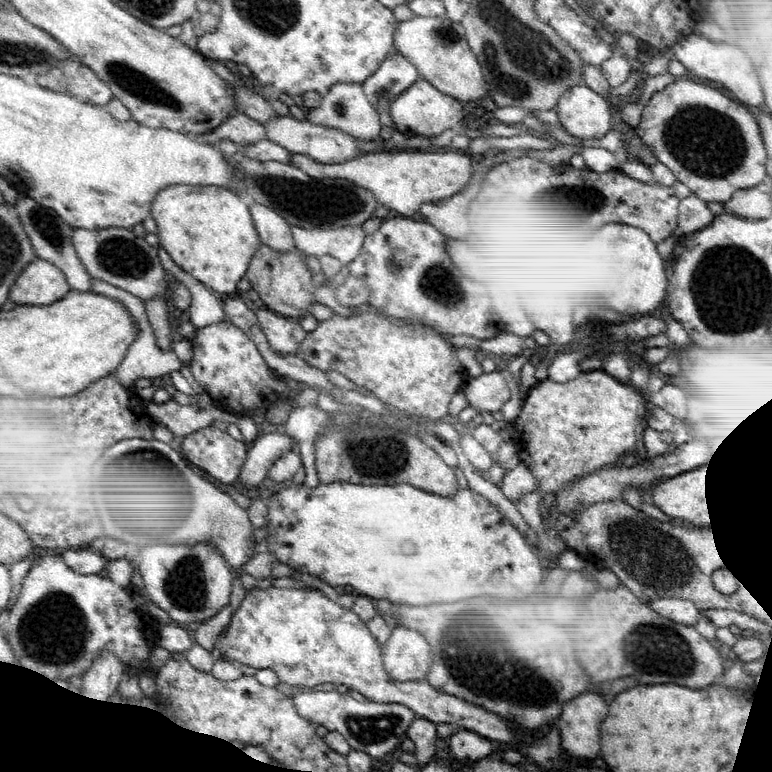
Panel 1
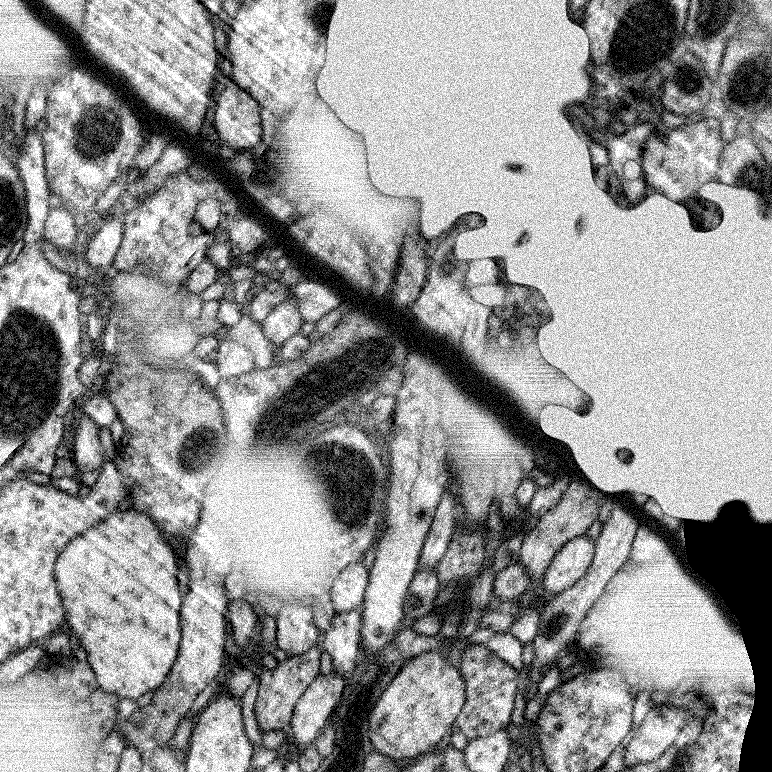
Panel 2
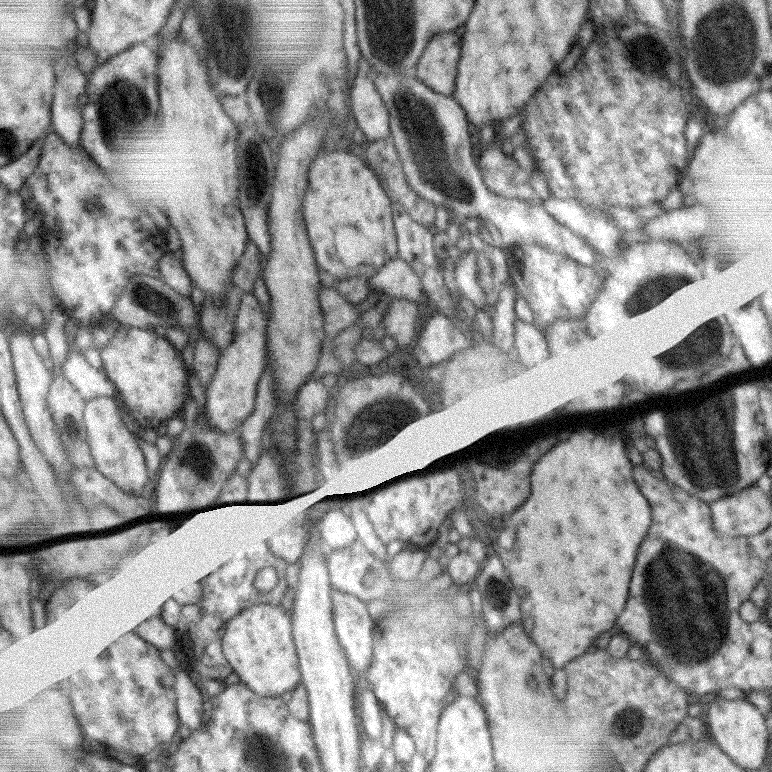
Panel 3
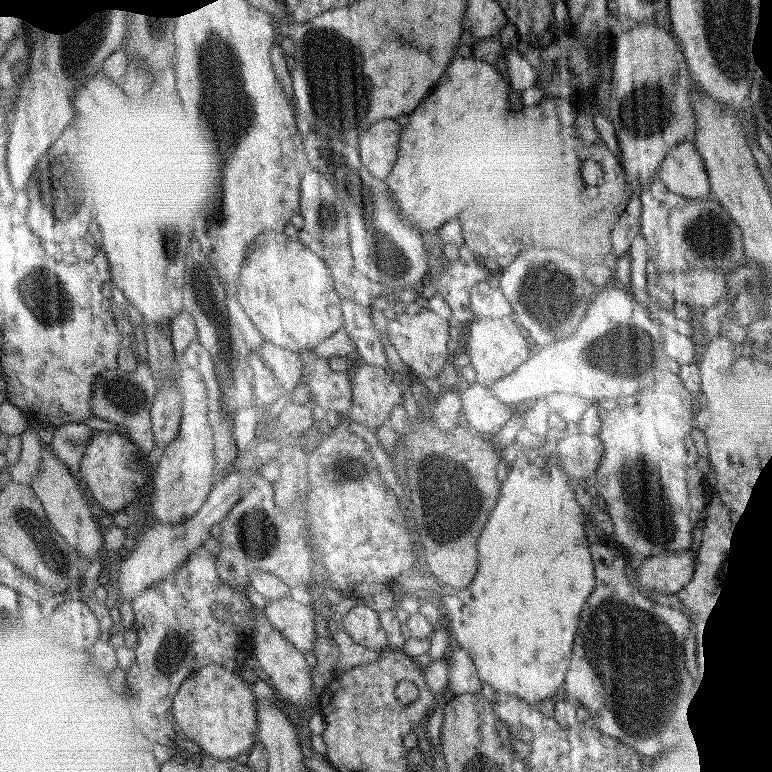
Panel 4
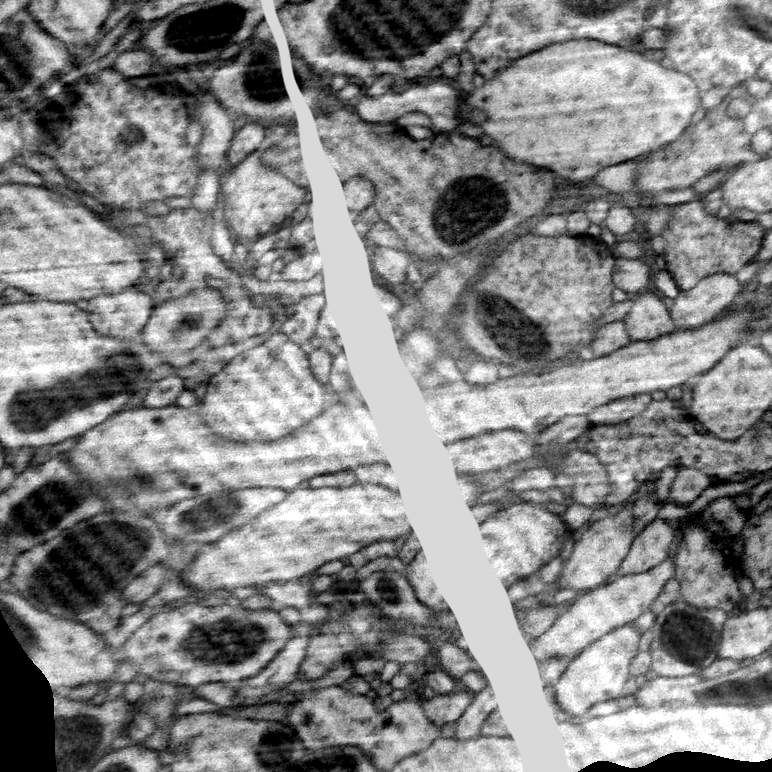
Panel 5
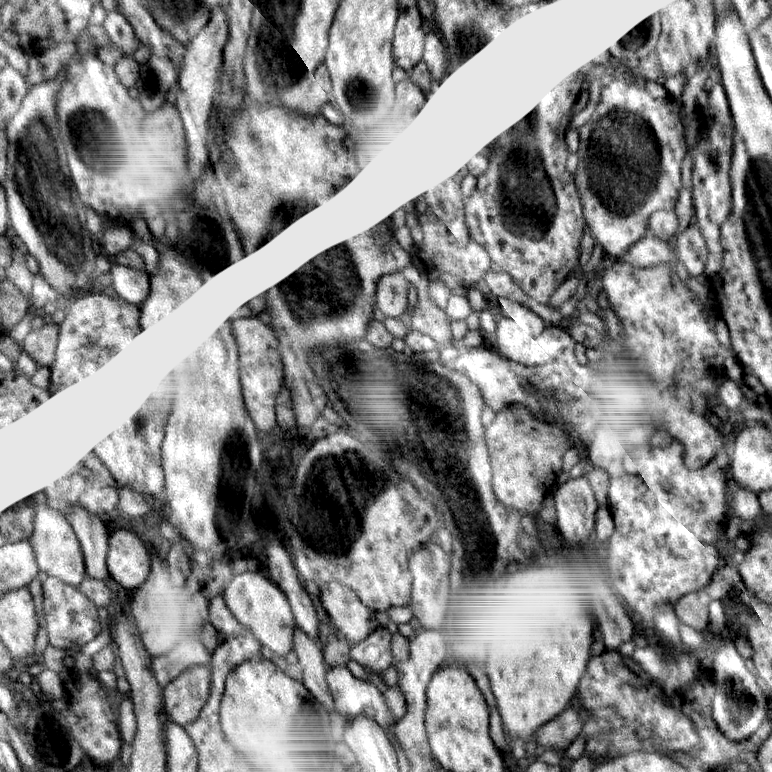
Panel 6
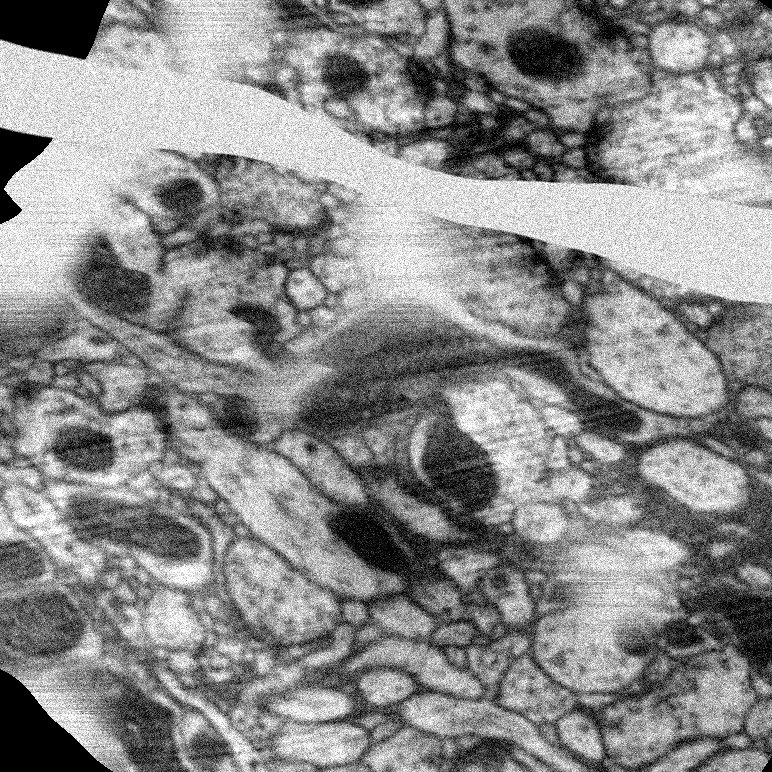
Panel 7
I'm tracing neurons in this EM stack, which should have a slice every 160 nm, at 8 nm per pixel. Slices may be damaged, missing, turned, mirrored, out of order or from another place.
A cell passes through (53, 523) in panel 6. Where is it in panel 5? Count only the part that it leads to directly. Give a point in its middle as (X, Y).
(601, 670)

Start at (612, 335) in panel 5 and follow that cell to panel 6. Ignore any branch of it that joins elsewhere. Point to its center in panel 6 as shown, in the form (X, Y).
(355, 621)

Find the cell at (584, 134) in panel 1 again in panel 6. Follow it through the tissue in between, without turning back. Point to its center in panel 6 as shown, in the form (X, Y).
(131, 564)

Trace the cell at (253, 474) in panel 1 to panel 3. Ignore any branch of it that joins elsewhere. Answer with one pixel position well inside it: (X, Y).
(658, 295)

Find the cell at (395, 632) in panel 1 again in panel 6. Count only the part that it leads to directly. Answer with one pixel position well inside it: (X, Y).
(759, 457)

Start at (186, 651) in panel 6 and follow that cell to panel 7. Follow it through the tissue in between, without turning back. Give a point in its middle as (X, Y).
(488, 663)

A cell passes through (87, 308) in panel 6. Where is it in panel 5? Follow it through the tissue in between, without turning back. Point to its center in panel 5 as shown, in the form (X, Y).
(515, 542)

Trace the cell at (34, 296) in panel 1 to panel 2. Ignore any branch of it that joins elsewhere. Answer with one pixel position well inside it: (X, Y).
(237, 125)

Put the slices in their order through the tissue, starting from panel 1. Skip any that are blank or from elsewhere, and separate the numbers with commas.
1, 4, 3, 5, 2, 7, 6

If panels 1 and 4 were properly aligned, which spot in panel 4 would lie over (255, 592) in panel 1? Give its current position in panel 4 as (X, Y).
(622, 426)

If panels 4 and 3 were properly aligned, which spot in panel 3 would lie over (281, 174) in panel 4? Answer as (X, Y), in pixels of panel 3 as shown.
(341, 94)

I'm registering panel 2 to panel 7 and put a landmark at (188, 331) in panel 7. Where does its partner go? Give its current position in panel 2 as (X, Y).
(378, 240)

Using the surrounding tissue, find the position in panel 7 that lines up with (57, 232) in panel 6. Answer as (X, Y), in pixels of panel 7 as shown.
(144, 529)

